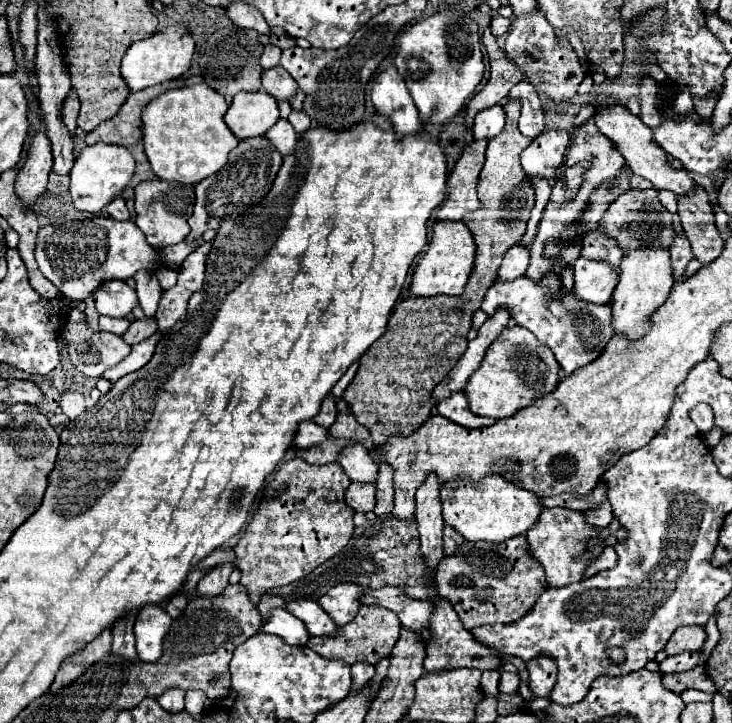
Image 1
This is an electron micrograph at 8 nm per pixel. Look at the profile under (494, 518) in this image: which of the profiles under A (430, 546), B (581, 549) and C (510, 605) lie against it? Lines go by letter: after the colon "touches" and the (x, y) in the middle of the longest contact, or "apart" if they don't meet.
A: touches (443, 518)
B: touches (535, 522)
C: touches (495, 542)

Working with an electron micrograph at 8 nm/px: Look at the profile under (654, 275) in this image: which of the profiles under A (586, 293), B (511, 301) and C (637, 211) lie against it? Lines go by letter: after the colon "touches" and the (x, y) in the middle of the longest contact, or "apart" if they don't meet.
A: touches (615, 286)
B: touches (611, 318)
C: touches (647, 247)

